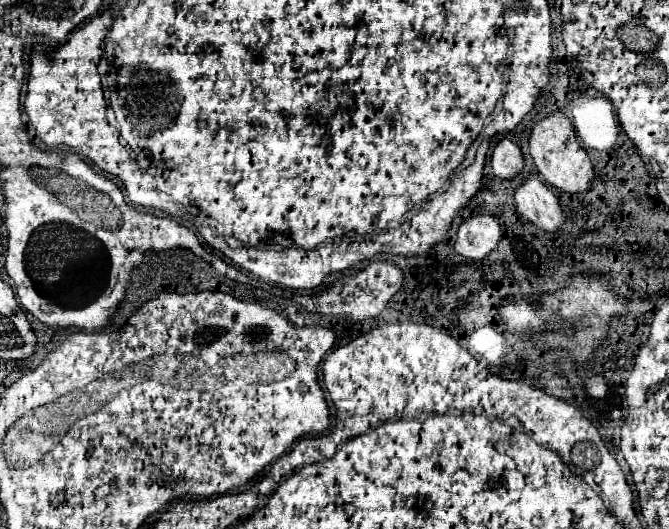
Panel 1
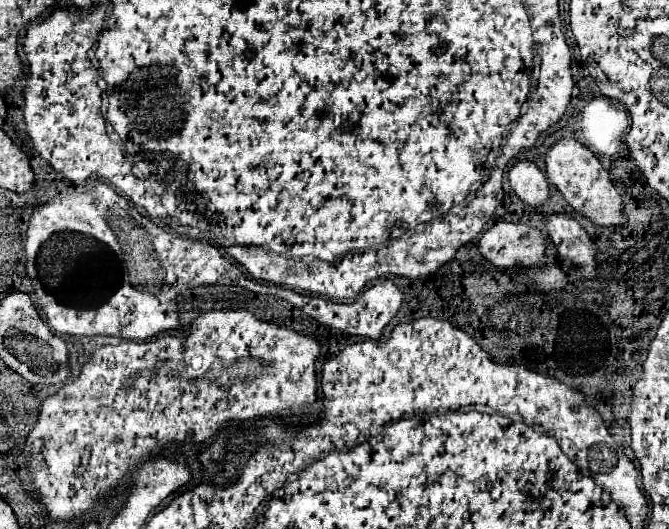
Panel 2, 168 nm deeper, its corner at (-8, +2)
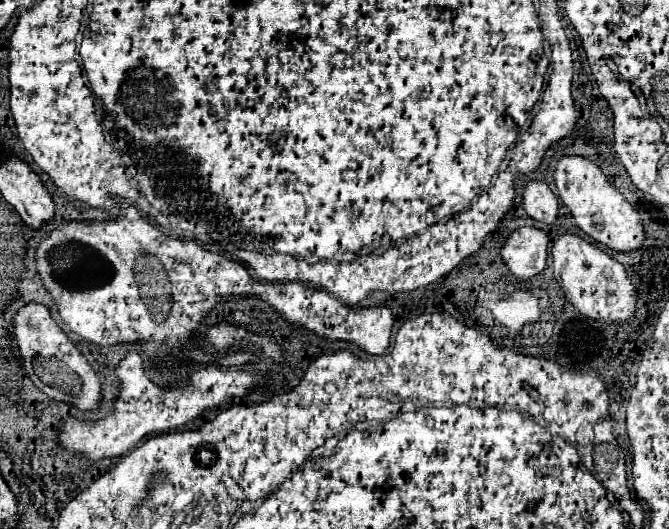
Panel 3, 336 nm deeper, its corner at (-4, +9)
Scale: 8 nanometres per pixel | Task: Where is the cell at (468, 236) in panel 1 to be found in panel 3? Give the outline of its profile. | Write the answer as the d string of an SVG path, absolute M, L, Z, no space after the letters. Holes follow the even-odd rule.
M524 226L514 230L504 246L500 248L500 256L506 266L516 274L518 282L524 282L546 268L548 260L548 234L534 226Z

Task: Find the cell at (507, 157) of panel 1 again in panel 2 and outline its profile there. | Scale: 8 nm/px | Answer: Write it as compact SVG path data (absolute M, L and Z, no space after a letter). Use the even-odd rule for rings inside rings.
M518 161L510 167L508 179L516 195L530 207L544 205L548 201L550 189L542 171L530 161Z

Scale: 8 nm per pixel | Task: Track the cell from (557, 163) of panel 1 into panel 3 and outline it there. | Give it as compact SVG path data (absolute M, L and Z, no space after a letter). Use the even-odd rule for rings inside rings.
M562 156L554 170L558 196L574 216L576 224L596 242L614 250L634 250L644 242L644 228L638 212L624 200L624 196L608 182L602 170L584 156Z

